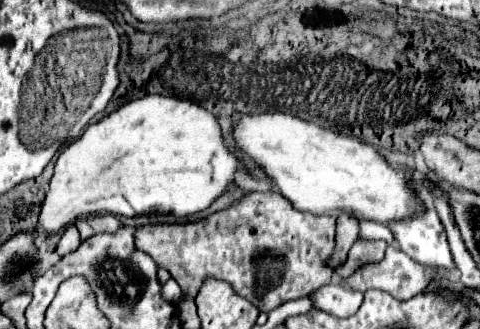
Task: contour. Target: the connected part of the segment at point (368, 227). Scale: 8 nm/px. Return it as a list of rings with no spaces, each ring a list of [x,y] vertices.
[[[361,222],[361,232],[359,232],[361,238],[367,238],[367,240],[385,240],[387,244],[395,246],[395,238],[393,238],[393,232],[387,228],[387,226],[379,226],[377,222]]]

